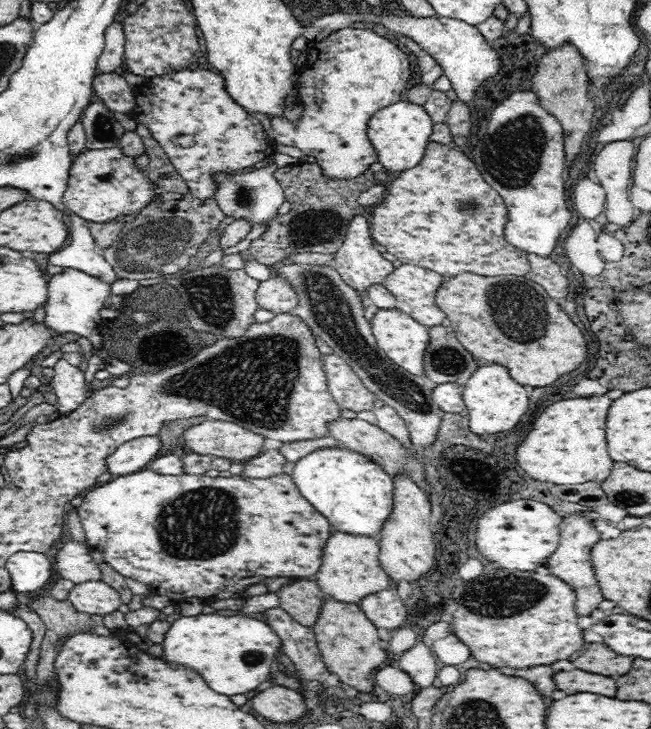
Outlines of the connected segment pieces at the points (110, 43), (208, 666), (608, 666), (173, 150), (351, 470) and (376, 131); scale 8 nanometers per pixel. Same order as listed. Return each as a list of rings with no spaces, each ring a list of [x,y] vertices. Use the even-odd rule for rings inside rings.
[[[114,21],[105,28],[105,45],[97,62],[96,75],[114,72],[120,68],[124,58],[125,42],[122,23]]]
[[[198,614],[198,616],[180,616],[179,620],[172,622],[171,628],[166,632],[164,654],[162,657],[168,662],[172,658],[180,658],[180,662],[192,662],[204,678],[208,678],[208,686],[212,690],[220,690],[220,694],[244,694],[248,690],[256,693],[258,686],[263,682],[270,680],[270,674],[274,667],[274,656],[282,652],[281,638],[276,635],[270,624],[248,618],[248,616],[220,616],[220,614]]]
[[[590,644],[582,656],[578,656],[572,664],[574,668],[592,672],[592,674],[602,674],[602,676],[620,676],[626,674],[632,666],[634,658],[620,656],[606,648],[604,644]]]
[[[210,67],[172,71],[149,78],[136,87],[134,99],[136,104],[132,110],[133,117],[148,128],[152,137],[165,151],[179,176],[188,185],[192,197],[200,200],[214,199],[218,188],[216,174],[234,175],[237,170],[254,167],[256,163],[272,153],[272,141],[266,136],[266,130],[258,120],[258,115],[248,113],[240,102],[236,102],[236,98],[232,98],[232,94],[228,93],[224,75]],[[184,134],[190,134],[194,139],[194,144],[188,148],[180,148],[175,144],[177,137]]]
[[[344,446],[314,449],[304,455],[291,474],[298,490],[324,514],[333,530],[378,536],[393,507],[393,478],[378,461]]]
[[[398,101],[385,106],[368,120],[369,140],[375,146],[382,169],[392,172],[402,172],[417,166],[427,150],[433,133],[432,117],[426,113],[424,105],[412,102]]]

